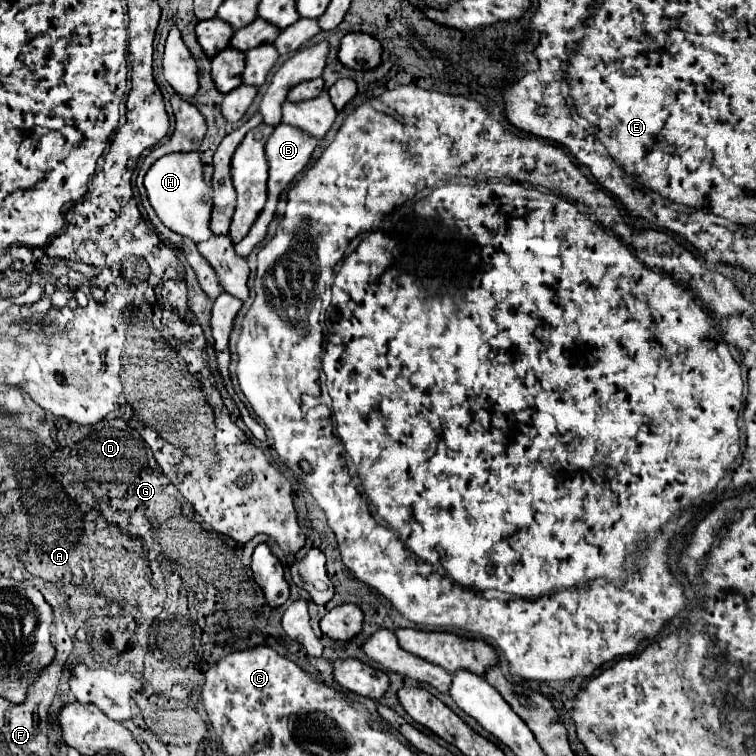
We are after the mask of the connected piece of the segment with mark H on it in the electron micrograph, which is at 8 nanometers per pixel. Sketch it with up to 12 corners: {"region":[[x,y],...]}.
{"region":[[198,151],[160,157],[144,177],[168,229],[212,237],[212,189]]}

